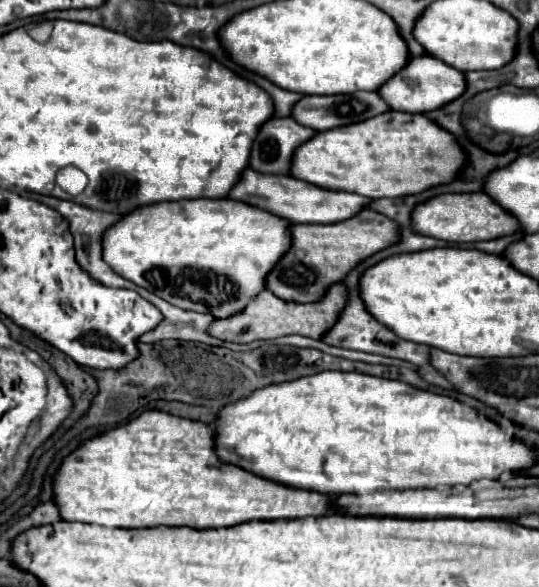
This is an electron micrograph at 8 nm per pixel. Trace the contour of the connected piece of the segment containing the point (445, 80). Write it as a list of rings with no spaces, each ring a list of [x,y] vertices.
[[[430,55],[410,59],[400,73],[396,73],[388,83],[384,83],[378,89],[378,93],[386,97],[386,103],[390,103],[394,111],[412,111],[412,113],[428,113],[440,109],[446,103],[458,99],[464,91],[466,91],[466,73],[452,69],[448,63]]]

